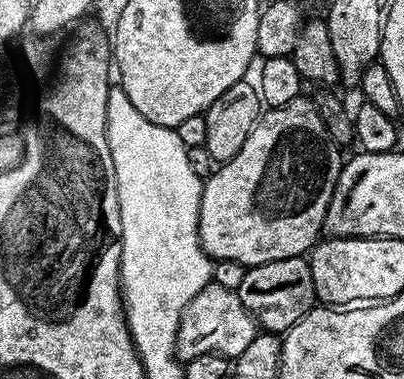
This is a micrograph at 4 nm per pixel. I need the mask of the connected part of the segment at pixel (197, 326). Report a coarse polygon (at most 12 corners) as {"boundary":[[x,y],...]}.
{"boundary":[[209,282],[184,307],[181,361],[235,358],[258,335],[239,291]]}

